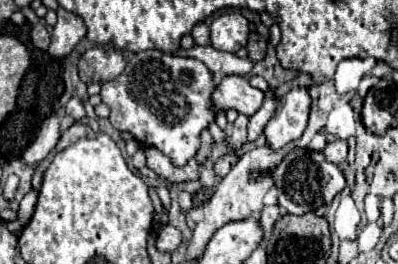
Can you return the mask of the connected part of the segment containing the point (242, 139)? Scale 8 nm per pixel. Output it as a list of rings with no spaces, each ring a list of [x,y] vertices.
[[[239,115],[237,121],[233,123],[233,127],[229,129],[229,145],[231,145],[231,149],[237,151],[243,143],[247,143],[247,123],[249,123],[249,117]]]

